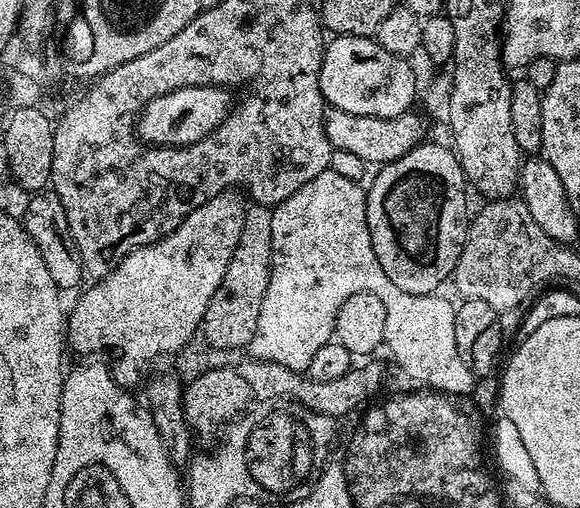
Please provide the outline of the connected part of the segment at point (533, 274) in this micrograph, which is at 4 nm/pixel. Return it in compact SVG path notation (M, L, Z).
M505 198L493 200L483 205L485 208L480 213L471 217L468 226L468 235L464 237L464 248L456 263L454 281L456 288L461 292L461 297L470 300L481 300L492 307L497 314L508 312L519 304L527 305L537 294L546 290L546 278L558 276L558 245L557 240L551 240L534 222L530 210L520 198Z

